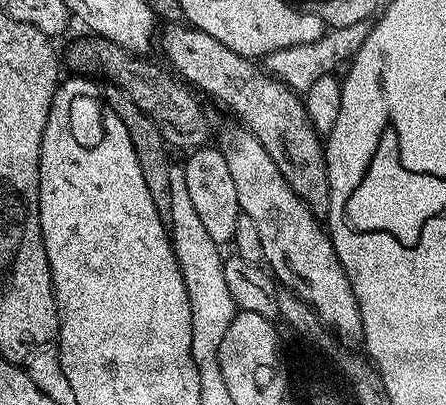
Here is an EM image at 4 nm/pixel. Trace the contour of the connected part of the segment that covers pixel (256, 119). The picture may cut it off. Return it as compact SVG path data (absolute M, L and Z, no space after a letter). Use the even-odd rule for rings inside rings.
M178 24L167 25L164 29L162 26L157 37L157 49L159 45L160 51L167 56L166 64L196 90L204 89L221 104L228 105L244 121L240 122L247 132L259 140L265 151L269 151L269 159L277 163L285 183L293 187L296 195L311 209L312 215L317 219L326 218L331 188L327 182L325 145L305 111L302 96L260 66L259 70L252 58L243 57L223 43L217 43L213 35Z

